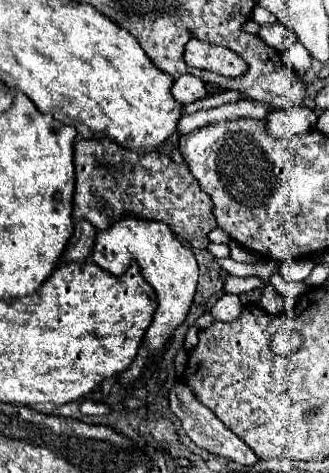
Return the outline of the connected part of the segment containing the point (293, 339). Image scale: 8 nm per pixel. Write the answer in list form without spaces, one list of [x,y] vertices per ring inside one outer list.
[[[295,331],[277,333],[273,337],[273,351],[275,353],[291,353],[291,351],[297,351],[299,345],[301,345],[301,335]]]

